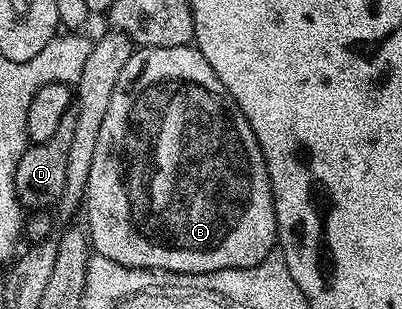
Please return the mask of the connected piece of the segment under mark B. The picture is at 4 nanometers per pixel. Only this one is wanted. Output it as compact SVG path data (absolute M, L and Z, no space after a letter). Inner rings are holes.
M173 45L172 47L139 47L132 50L121 77L117 77L117 89L105 112L105 122L101 133L97 133L97 150L93 152L93 166L89 169L89 185L85 196L87 223L85 230L90 238L94 254L109 257L117 265L144 267L149 271L172 271L178 275L213 273L217 269L241 269L257 265L266 255L272 254L277 247L275 229L275 198L271 195L271 182L257 137L233 97L221 85L213 65L194 45Z

